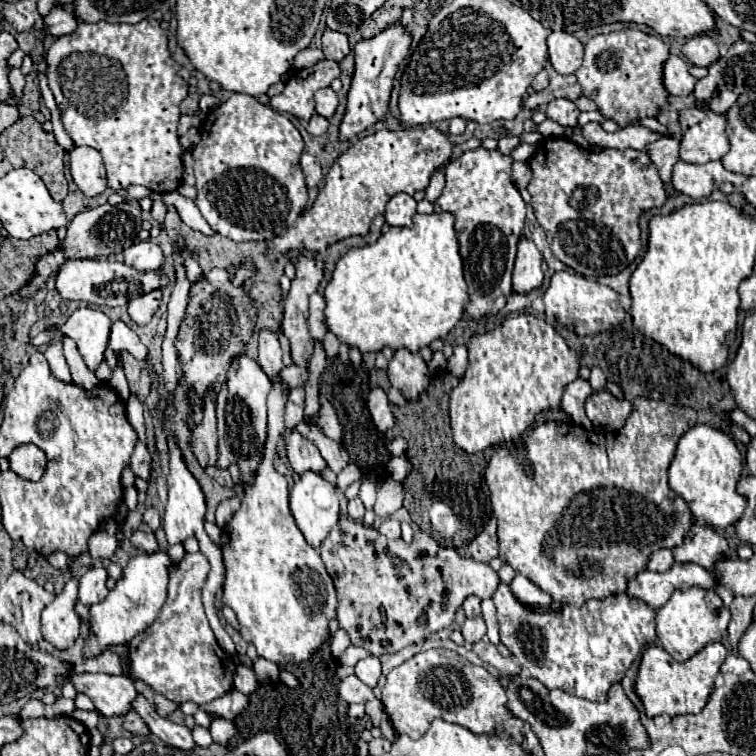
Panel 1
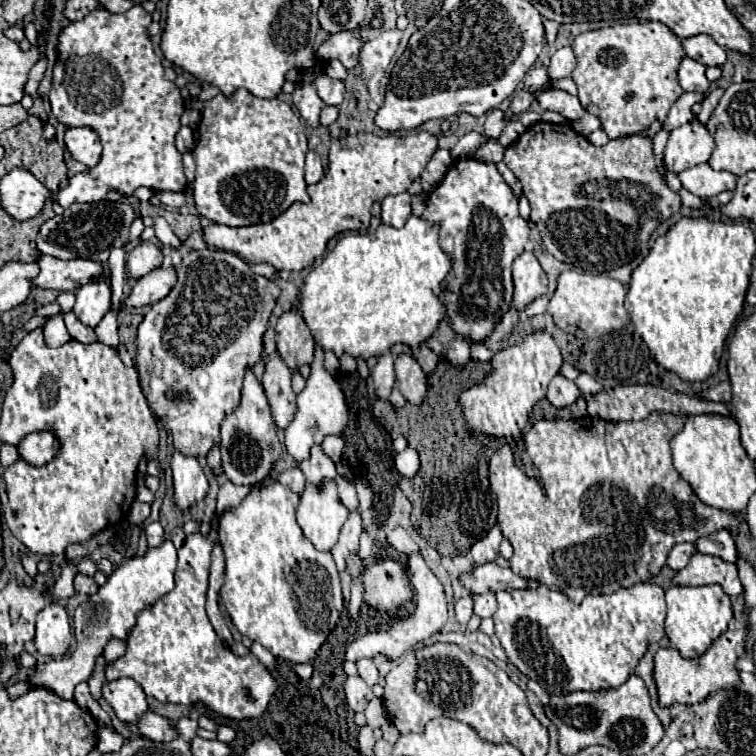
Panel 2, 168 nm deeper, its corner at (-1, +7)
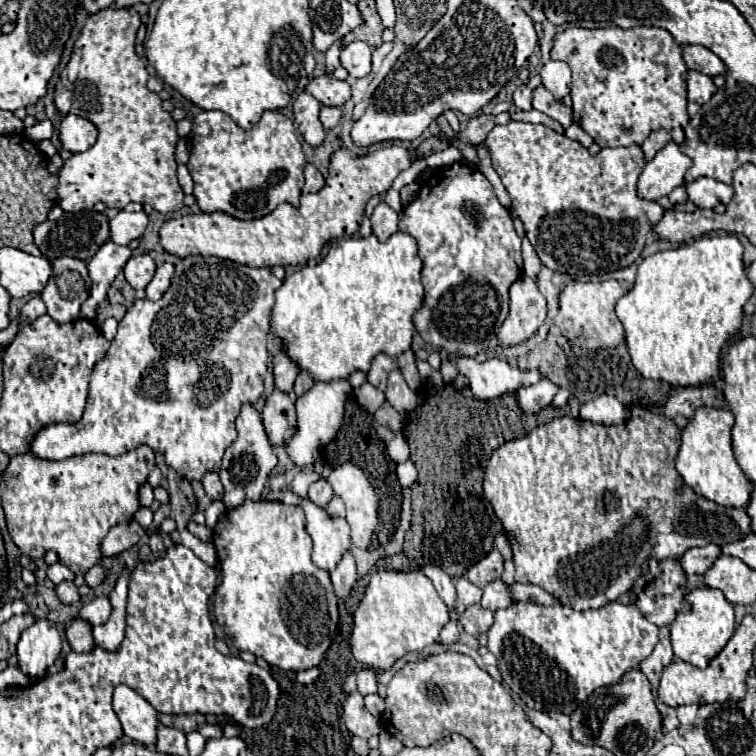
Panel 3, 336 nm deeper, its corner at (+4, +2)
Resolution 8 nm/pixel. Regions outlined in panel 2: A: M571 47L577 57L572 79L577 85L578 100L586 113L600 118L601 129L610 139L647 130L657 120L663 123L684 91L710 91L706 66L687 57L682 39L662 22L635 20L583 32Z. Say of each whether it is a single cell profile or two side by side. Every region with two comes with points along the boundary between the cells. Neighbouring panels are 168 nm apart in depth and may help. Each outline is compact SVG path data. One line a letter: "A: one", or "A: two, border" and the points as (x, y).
A: two, border (685, 55), (678, 63), (677, 68), (677, 81), (684, 90)

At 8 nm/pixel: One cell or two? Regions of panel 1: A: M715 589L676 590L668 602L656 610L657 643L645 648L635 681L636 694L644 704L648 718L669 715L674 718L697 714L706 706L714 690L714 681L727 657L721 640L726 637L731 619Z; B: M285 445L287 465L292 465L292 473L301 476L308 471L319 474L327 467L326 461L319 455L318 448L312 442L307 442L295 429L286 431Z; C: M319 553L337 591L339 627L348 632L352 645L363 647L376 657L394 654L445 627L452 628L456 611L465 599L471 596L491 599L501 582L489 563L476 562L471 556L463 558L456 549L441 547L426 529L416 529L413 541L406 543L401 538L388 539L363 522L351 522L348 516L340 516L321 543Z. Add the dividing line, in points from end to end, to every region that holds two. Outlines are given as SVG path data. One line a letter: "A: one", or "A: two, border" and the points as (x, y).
A: two, border (720, 642), (708, 642), (690, 658), (682, 662), (676, 660), (657, 644)
B: one
C: one

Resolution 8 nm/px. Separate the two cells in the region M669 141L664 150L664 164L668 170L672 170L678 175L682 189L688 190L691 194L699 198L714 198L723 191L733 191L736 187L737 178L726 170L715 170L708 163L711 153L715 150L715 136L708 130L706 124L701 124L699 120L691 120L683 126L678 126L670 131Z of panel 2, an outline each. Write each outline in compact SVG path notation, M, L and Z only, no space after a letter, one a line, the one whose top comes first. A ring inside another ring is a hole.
M691 120L670 131L664 150L664 164L675 175L697 164L705 163L715 150L715 136L706 124Z
M708 162L687 168L678 174L682 189L699 198L714 198L723 191L733 191L737 178L726 170L715 170Z

